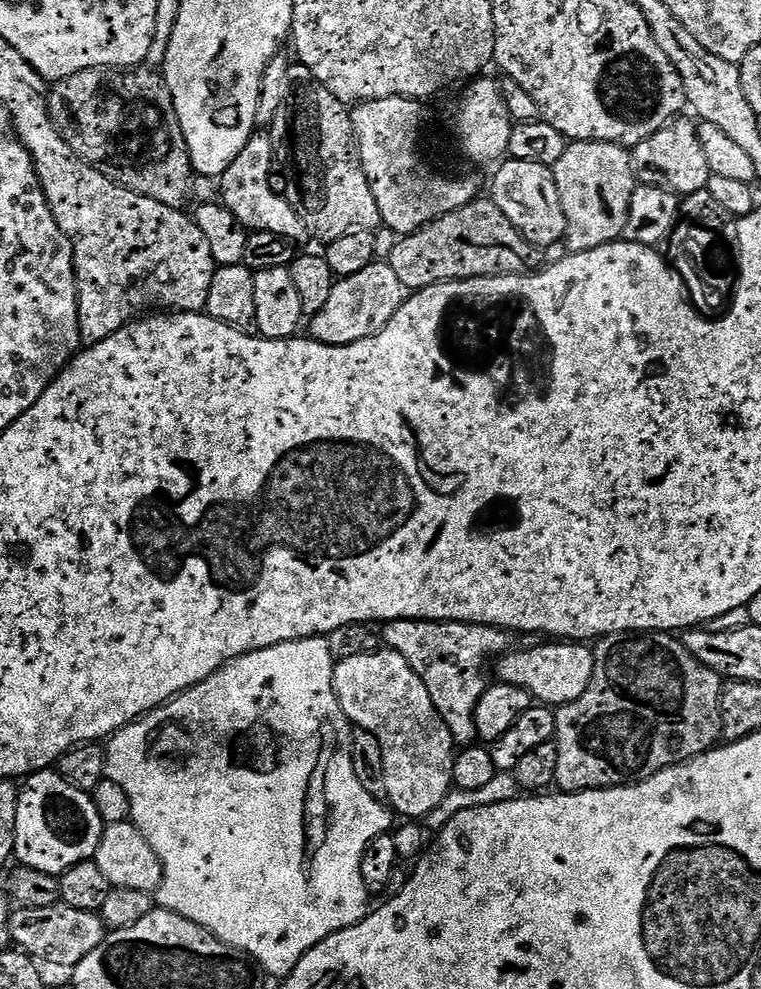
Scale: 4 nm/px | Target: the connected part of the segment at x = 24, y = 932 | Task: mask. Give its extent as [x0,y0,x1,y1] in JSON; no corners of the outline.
[10,902,108,970]

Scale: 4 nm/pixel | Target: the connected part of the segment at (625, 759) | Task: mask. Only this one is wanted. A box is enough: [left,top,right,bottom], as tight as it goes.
[554,632,726,793]

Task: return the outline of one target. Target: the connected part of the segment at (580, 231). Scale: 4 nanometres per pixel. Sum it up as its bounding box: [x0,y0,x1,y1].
[551,140,638,253]

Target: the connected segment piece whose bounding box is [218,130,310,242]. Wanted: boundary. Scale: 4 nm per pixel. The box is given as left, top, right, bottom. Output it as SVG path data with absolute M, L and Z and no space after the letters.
M257 130L242 146L238 158L226 166L223 176L218 180L218 196L224 207L228 208L241 225L249 232L265 232L266 234L282 234L282 238L293 242L309 239L308 227L302 222L298 210L290 206L287 195L272 189L272 160L274 164L274 142L267 131Z

